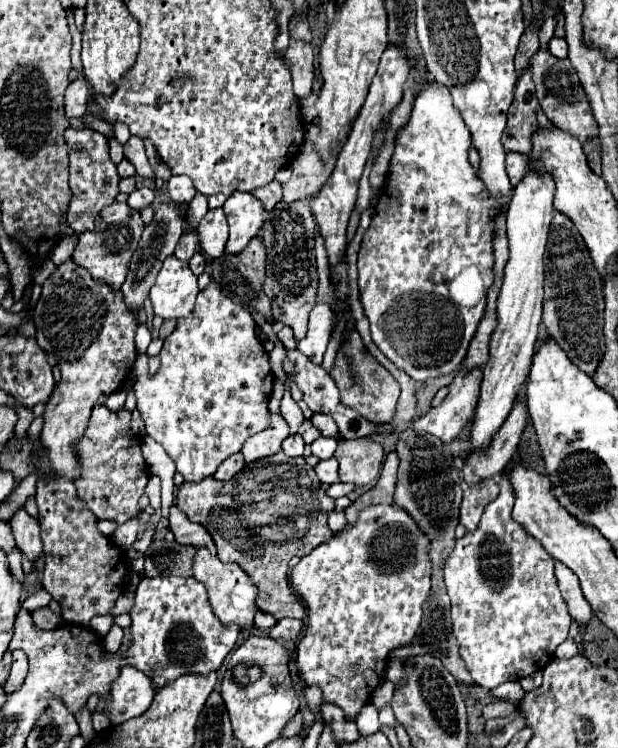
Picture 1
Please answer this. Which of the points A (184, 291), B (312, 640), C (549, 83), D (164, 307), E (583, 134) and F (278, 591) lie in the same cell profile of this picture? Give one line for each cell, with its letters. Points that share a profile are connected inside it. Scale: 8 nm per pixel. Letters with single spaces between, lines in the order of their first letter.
A D
B
C E
F

